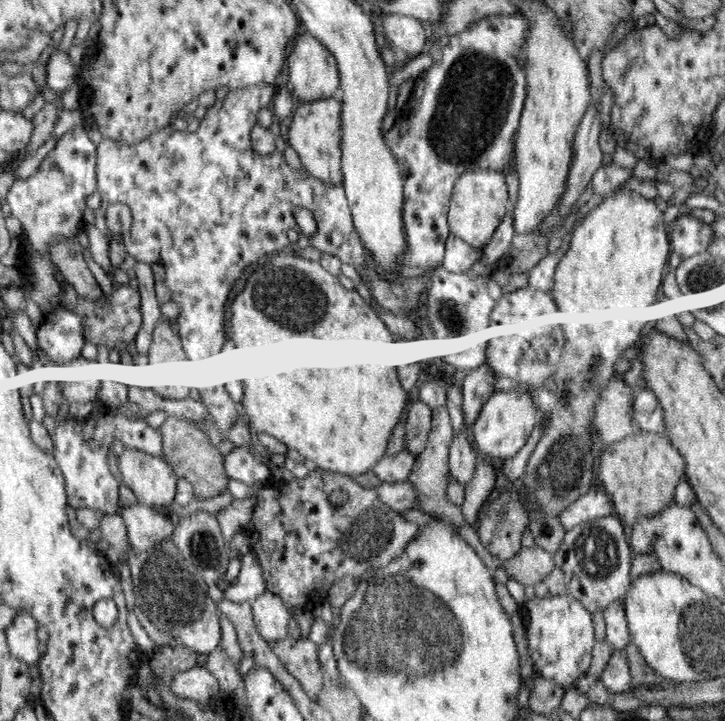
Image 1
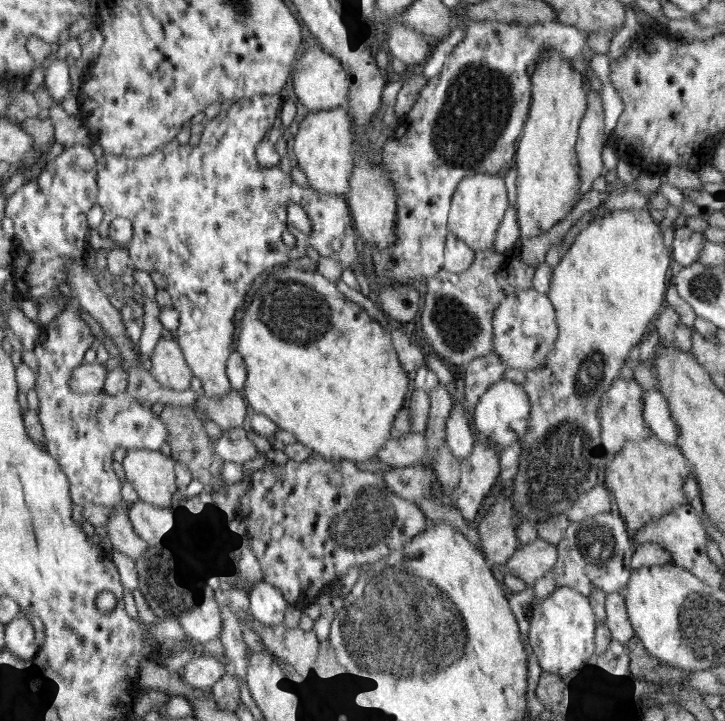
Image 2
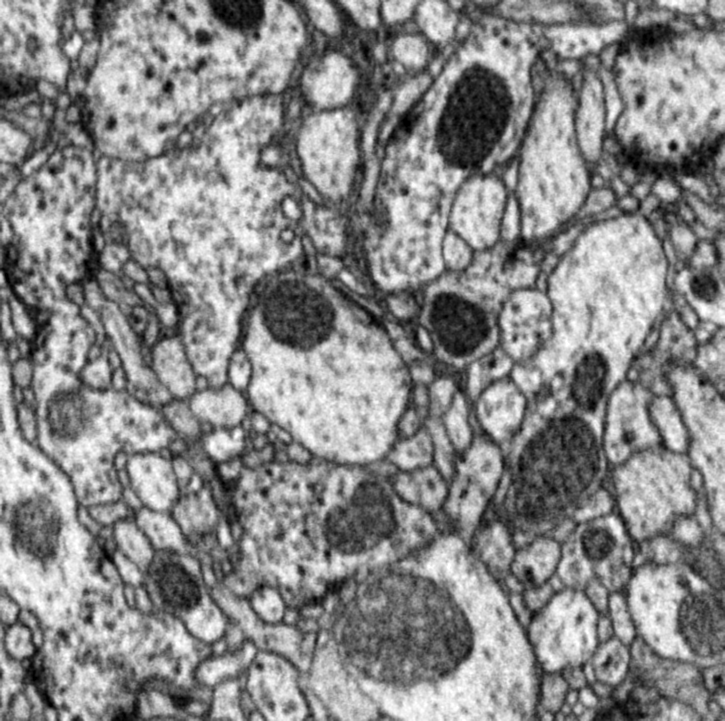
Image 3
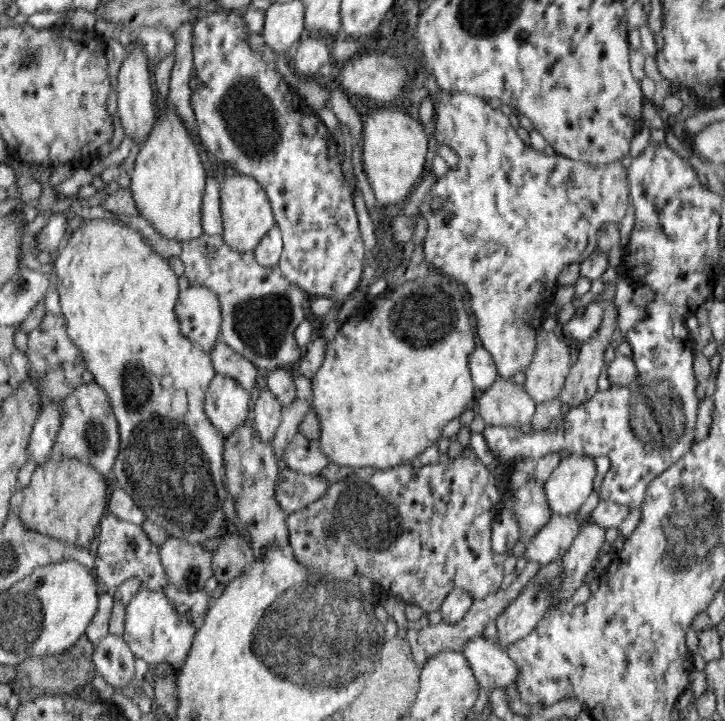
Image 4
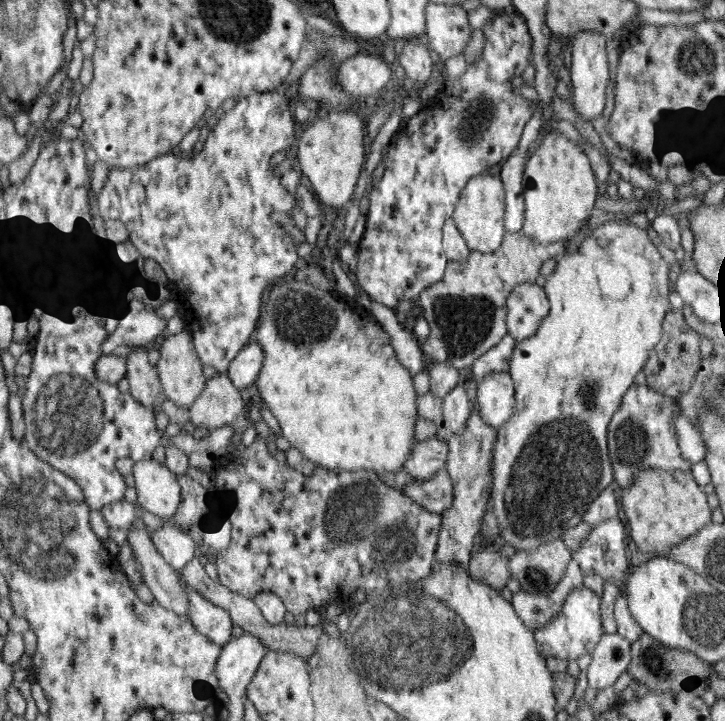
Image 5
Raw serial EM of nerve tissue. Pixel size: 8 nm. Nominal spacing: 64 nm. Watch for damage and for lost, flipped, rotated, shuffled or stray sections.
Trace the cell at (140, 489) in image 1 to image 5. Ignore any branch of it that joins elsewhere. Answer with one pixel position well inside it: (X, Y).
(158, 489)

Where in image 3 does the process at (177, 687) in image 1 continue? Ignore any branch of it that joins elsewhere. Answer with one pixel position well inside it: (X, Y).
(216, 670)

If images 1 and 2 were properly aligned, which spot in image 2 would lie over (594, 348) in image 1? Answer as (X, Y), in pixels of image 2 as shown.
(593, 343)

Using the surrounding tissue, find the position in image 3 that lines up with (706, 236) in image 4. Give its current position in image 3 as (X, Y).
(18, 236)

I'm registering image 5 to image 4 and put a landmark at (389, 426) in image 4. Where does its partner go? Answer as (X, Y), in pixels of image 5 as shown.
(335, 426)

